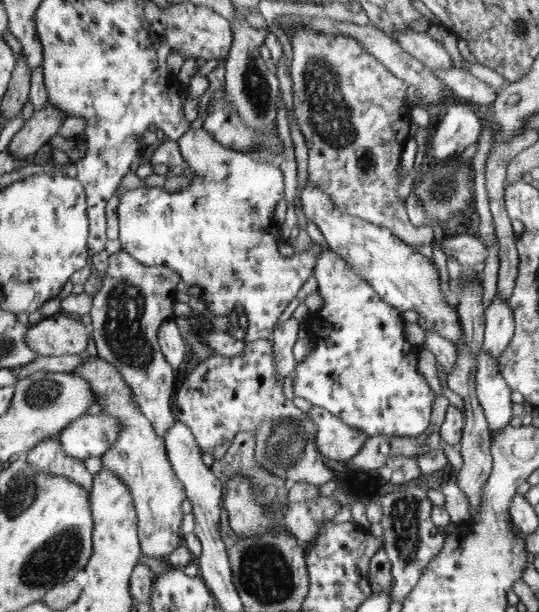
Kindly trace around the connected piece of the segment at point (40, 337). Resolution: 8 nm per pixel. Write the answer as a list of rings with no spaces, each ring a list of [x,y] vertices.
[[[59,313],[30,325],[26,342],[39,356],[81,355],[90,333],[86,319]]]

